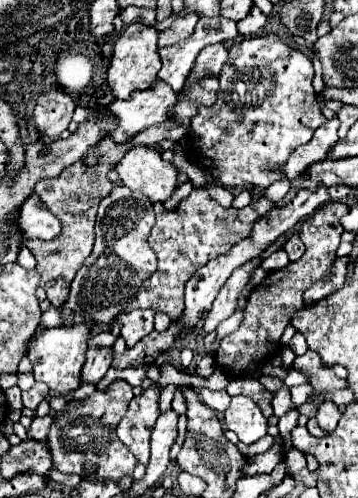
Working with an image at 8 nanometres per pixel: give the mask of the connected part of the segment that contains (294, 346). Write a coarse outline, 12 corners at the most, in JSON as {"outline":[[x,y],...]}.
{"outline":[[297,332],[289,343],[297,355],[308,351],[306,339]]}

